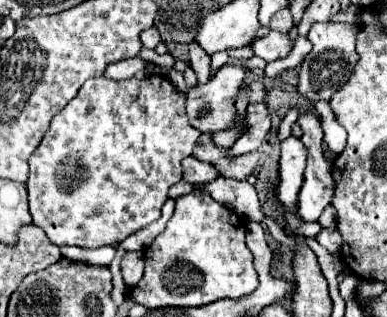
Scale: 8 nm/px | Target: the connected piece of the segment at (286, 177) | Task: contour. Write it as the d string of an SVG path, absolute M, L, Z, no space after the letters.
M289 137L281 143L281 159L279 159L279 191L277 199L285 207L287 213L295 211L297 193L303 183L303 171L307 161L307 149L301 139Z

